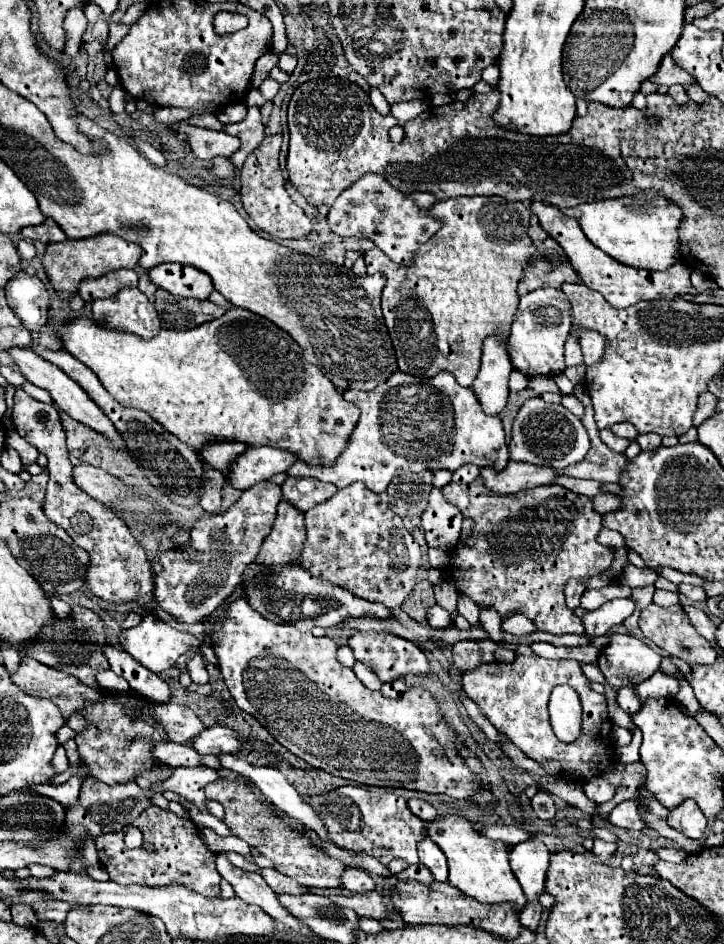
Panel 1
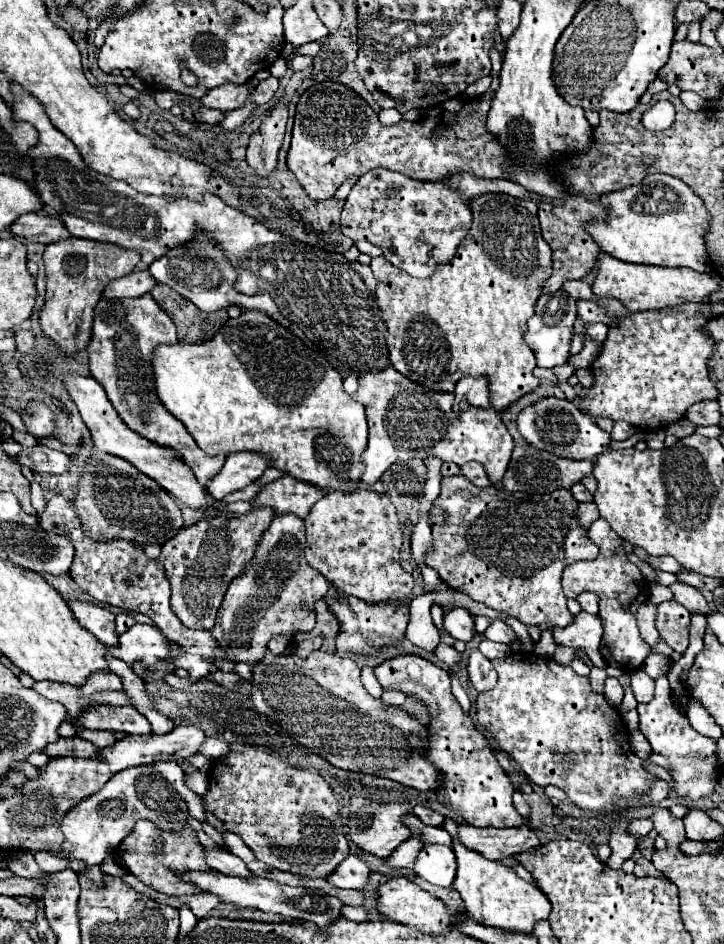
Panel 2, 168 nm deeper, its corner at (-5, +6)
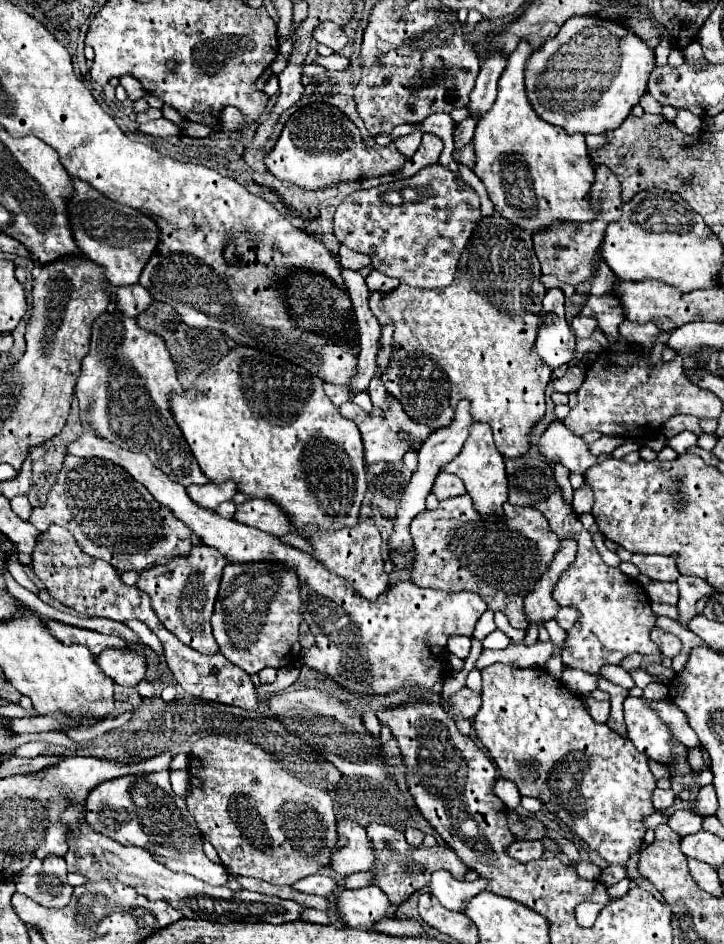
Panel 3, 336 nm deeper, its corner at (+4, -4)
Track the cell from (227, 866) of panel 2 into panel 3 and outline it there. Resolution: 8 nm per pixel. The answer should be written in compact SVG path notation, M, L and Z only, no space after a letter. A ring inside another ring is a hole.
M171 772L121 776L99 784L89 796L85 806L85 824L95 832L119 842L141 846L151 856L175 872L191 874L207 884L225 884L225 866L217 866L203 852L201 832L185 808L185 802L173 794L169 784Z

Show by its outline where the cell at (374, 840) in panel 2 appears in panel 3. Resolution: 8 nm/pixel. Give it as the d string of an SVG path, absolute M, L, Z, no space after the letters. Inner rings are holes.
M341 820L339 828L339 852L335 852L335 860L331 860L331 868L339 874L353 874L369 870L375 862L375 850L363 826Z

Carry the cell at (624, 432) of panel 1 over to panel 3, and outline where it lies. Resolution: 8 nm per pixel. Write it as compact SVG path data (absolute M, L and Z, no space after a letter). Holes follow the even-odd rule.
M601 436L597 442L591 442L591 454L595 454L595 456L611 454L623 442L625 442L625 438L619 438L619 436Z

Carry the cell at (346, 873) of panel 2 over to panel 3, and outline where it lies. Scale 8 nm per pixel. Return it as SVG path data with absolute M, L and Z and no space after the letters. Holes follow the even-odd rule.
M315 874L315 876L307 876L303 880L299 880L299 884L293 884L293 888L301 890L301 892L307 892L307 894L317 894L317 896L329 896L337 890L339 882L335 878L329 878L329 876L321 876L321 874Z

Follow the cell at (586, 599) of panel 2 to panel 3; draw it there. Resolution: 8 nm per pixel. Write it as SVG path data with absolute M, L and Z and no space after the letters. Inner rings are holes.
M565 606L565 608L561 608L561 610L557 612L555 620L557 620L557 624L559 624L563 630L569 630L569 628L573 628L573 626L577 624L577 620L579 620L579 610L573 608L573 606Z

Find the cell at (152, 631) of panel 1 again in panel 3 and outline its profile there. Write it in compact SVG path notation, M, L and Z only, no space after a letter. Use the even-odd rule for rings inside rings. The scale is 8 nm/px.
M139 646L107 648L97 656L101 670L121 686L137 686L145 678L147 658Z

